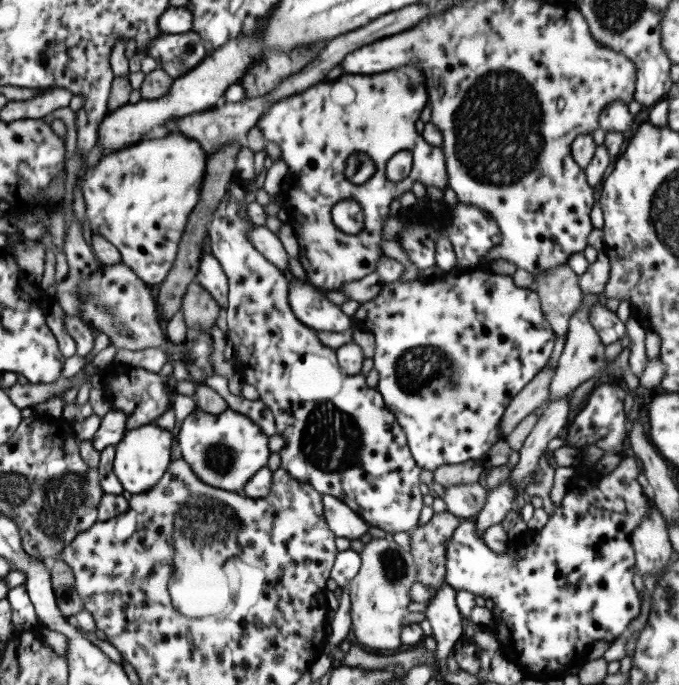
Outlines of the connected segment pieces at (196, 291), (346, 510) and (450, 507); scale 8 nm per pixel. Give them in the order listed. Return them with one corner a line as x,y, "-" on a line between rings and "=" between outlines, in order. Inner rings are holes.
196,280
186,289
181,302
185,323
188,328
197,328
202,332
210,332
216,324
220,306
214,297
=
322,496
323,515
330,530
338,538
366,539
368,538
368,524
362,520
347,504
334,496
=
479,481
472,484
453,485
446,487
442,498
447,510
459,518
476,517
485,507
489,490

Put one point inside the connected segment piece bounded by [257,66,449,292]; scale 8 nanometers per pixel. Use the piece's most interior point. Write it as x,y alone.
317,130

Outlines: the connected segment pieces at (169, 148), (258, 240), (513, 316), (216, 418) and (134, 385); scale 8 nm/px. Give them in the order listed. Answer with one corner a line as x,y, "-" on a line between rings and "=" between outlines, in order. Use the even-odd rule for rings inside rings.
168,133
163,138
142,140
104,154
98,164
78,181
94,234
111,242
119,250
121,261
149,286
162,284
174,264
188,218
200,198
206,165
207,154
197,140
182,133
=
254,225
249,230
249,241
254,248
261,252
272,264
280,270
288,269
288,253
282,247
282,242
278,235
268,230
264,225
=
481,264
470,270
450,270
437,279
414,279
414,281
394,281
385,283
379,295
368,302
363,302
352,316
356,328
367,330
375,336
376,348
372,358
373,368
378,372
378,392
383,396
386,406
392,411
398,425
406,433
407,444
418,467
424,470
436,470
442,465
461,464
468,460
480,460
488,450
498,443
500,421
512,399
547,365
552,354
557,336
544,316
541,300
533,287
518,287
512,276
492,272
487,264
=
230,408
220,415
193,411
175,432
182,460
193,470
196,478
212,488
242,494
246,482
258,470
268,466
272,452
268,448
269,437
250,418
=
138,367
130,368
124,374
124,378
116,378
112,392
110,392
111,408
126,414
126,432
154,423
171,406
173,398
170,396
174,394
170,381
166,381
158,373
-
112,392
114,392
114,396
112,396

